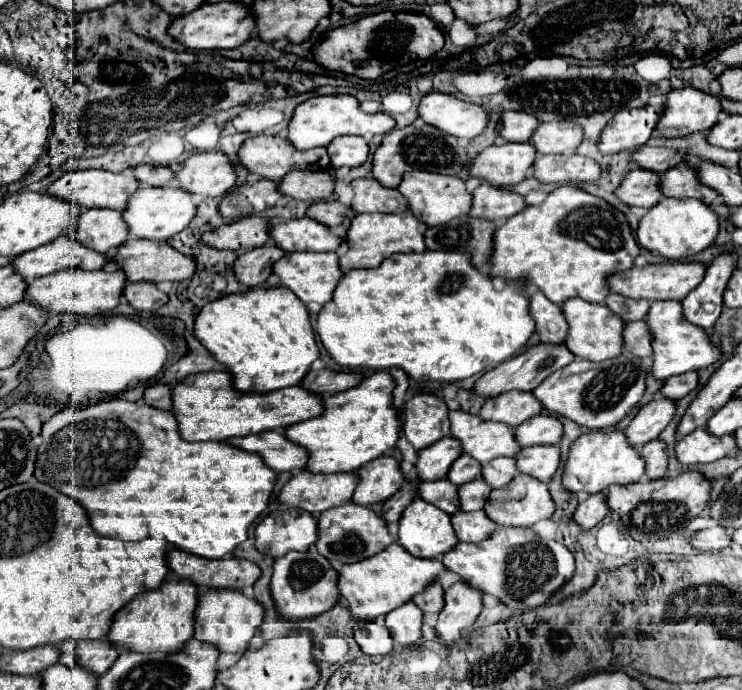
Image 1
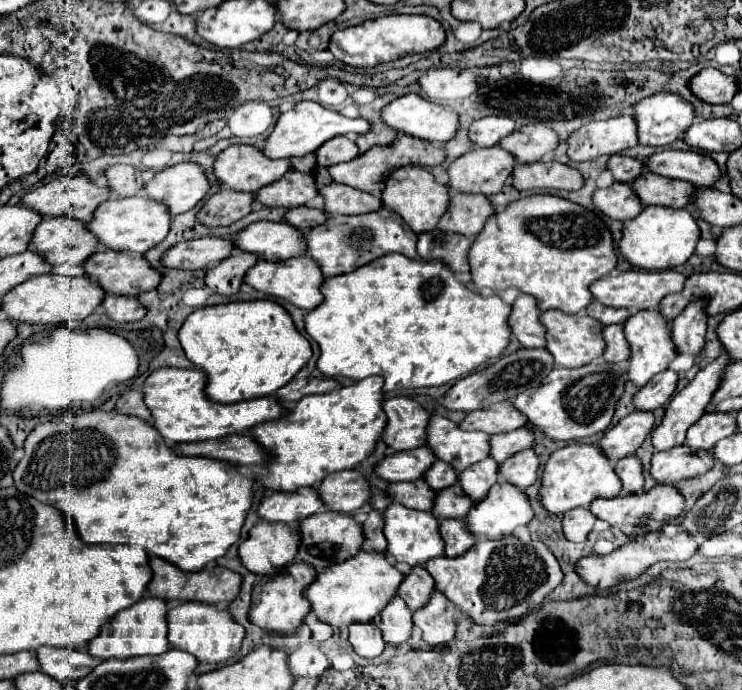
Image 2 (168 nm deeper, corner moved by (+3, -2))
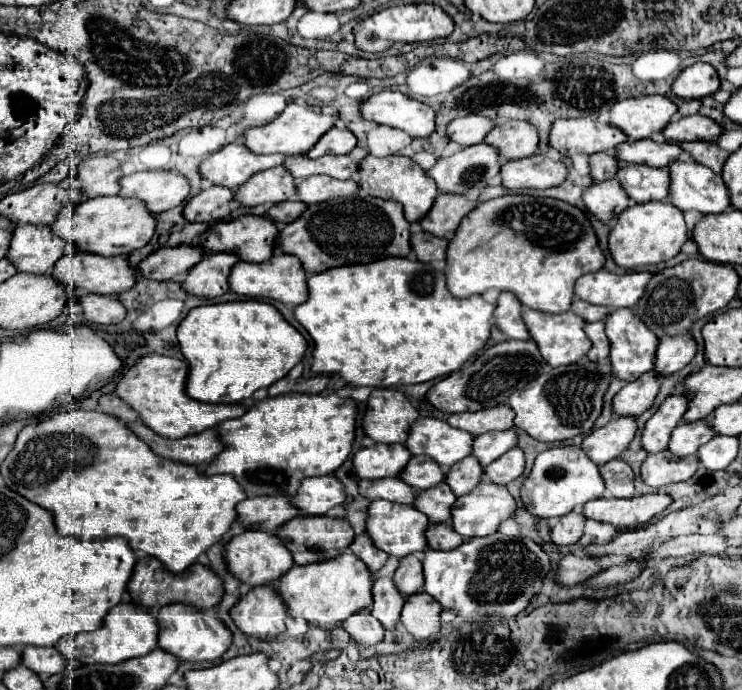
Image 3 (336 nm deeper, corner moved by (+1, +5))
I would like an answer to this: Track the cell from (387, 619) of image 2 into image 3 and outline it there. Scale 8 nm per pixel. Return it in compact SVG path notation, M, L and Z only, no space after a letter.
M378 578L374 582L372 594L374 594L372 616L378 618L386 630L394 630L400 620L402 606L406 602L404 596L398 592L398 588L390 578Z

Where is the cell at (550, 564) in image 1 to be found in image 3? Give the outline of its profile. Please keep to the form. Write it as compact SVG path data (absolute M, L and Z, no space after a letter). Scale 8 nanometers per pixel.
M492 534L486 538L468 538L450 552L438 552L438 550L426 550L424 552L424 592L434 596L442 608L456 610L464 618L512 618L518 616L530 600L536 596L536 592L542 588L544 578L550 574L552 564L550 556L542 550L540 544L536 544L530 538L506 538L502 534Z

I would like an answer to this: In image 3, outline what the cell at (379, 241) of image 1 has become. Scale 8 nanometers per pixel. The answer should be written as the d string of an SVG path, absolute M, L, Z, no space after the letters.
M334 198L330 202L310 204L302 218L284 226L276 238L276 248L294 254L310 274L324 272L334 266L368 264L382 256L410 256L410 222L404 218L402 206L382 198Z

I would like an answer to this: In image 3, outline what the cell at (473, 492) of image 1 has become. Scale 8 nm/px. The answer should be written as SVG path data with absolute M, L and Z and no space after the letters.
M440 482L434 488L422 490L414 506L418 506L418 510L422 510L430 518L430 522L448 522L454 502L456 496L450 494L450 486L446 482Z

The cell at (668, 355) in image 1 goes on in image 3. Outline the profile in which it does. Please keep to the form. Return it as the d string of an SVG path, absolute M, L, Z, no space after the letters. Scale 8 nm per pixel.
M620 308L620 310L612 310L606 318L606 334L610 338L610 358L612 358L612 372L626 380L626 382L634 382L638 380L646 370L654 368L654 358L656 358L656 350L658 350L658 336L642 322L642 318L638 318L634 308Z

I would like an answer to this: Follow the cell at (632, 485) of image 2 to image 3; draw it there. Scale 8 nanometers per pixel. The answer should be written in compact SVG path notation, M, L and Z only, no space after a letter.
M610 460L600 466L600 474L606 482L608 494L616 498L632 498L634 496L634 472L626 460Z

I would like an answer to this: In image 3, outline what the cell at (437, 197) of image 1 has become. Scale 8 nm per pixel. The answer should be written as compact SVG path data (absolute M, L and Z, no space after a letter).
M368 154L360 164L358 184L370 196L400 202L404 206L404 214L406 214L408 222L418 222L418 218L428 214L430 206L434 204L434 198L438 196L438 188L436 188L434 180L426 174L426 170L420 168L412 158L400 156L400 154L386 156L386 158L376 158L376 156Z

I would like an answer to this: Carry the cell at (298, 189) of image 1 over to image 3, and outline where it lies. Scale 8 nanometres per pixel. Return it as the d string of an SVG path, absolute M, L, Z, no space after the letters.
M278 166L274 170L264 170L254 174L250 182L242 184L234 200L238 200L242 206L258 206L258 204L278 204L282 200L290 200L296 196L296 180L290 174L286 166Z

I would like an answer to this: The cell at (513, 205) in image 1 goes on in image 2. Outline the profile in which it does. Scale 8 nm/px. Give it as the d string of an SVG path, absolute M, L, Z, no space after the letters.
M452 191L448 211L442 215L438 229L442 233L460 233L466 237L476 237L492 213L494 209L484 195Z

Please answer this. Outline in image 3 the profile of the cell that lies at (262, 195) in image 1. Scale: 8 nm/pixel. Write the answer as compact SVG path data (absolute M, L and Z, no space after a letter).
M210 186L202 190L198 196L190 198L184 206L184 218L188 222L220 222L230 216L230 202L234 200L234 192L224 186Z

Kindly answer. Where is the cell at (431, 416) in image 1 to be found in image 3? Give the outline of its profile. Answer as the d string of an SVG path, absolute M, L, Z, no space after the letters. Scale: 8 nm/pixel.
M378 388L368 398L364 432L374 442L406 442L410 426L418 420L418 416L418 410L404 392L394 388Z

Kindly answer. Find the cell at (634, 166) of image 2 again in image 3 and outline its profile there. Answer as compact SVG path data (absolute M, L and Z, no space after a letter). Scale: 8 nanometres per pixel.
M598 152L590 156L590 166L592 166L592 178L596 176L596 182L616 178L620 162L612 152Z

